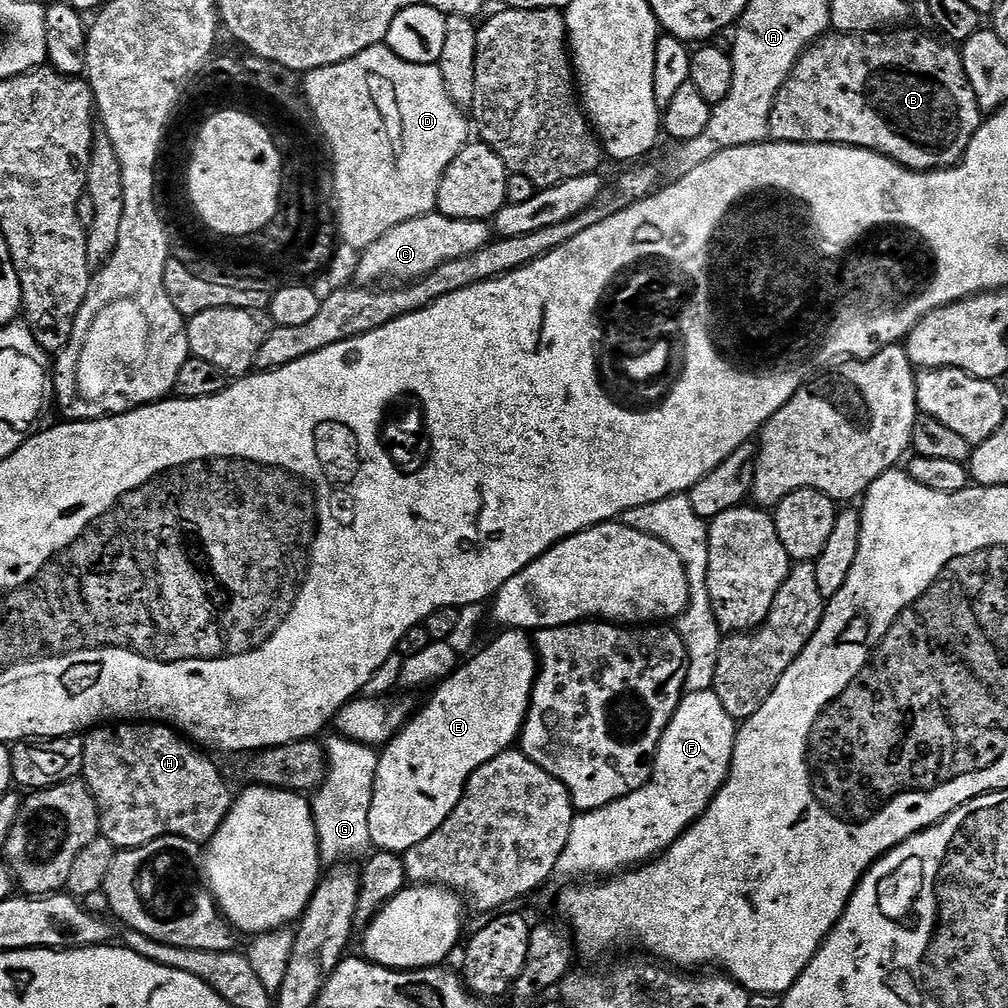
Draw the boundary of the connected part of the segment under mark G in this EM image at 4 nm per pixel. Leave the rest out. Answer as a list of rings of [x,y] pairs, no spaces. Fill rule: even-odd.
[[[339,734],[333,735],[332,741],[327,741],[326,755],[328,758],[328,773],[324,781],[311,797],[312,817],[316,823],[316,833],[320,839],[320,858],[324,862],[348,862],[351,856],[360,856],[372,848],[370,838],[370,810],[374,798],[374,778],[378,770],[380,752],[371,744],[363,744],[357,740],[347,740]]]

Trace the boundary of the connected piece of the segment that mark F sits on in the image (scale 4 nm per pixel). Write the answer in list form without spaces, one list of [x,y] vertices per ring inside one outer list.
[[[685,692],[660,739],[656,758],[652,762],[652,776],[641,788],[634,790],[634,794],[626,794],[626,798],[618,798],[598,810],[581,812],[573,818],[570,838],[566,838],[566,850],[562,850],[562,858],[558,858],[555,875],[568,880],[564,882],[576,882],[581,878],[611,878],[649,863],[667,852],[680,835],[707,810],[724,785],[732,765],[737,731],[737,721],[726,714],[716,692]]]

